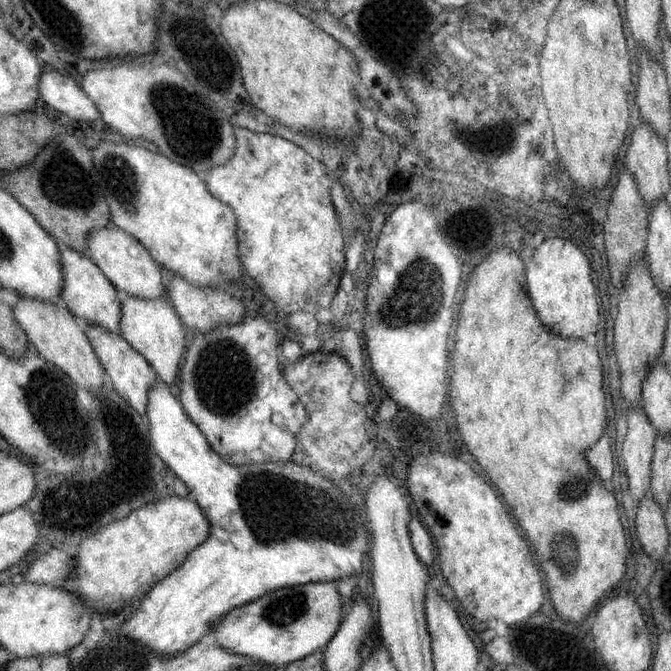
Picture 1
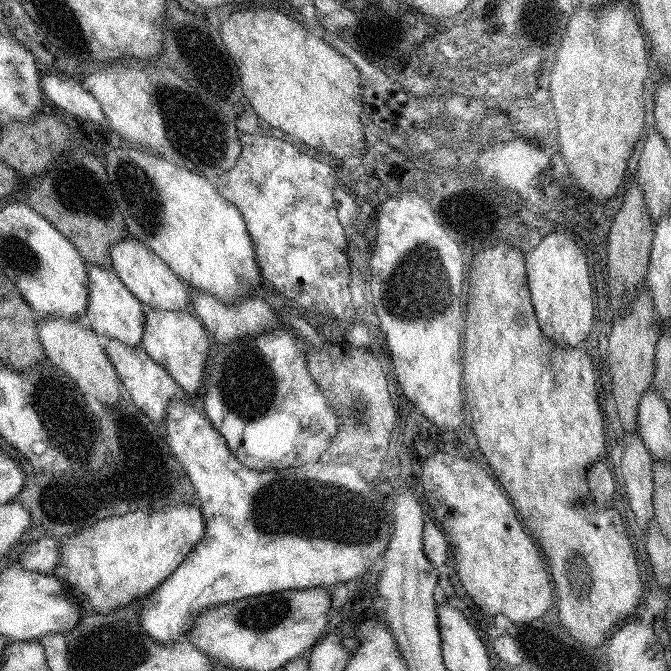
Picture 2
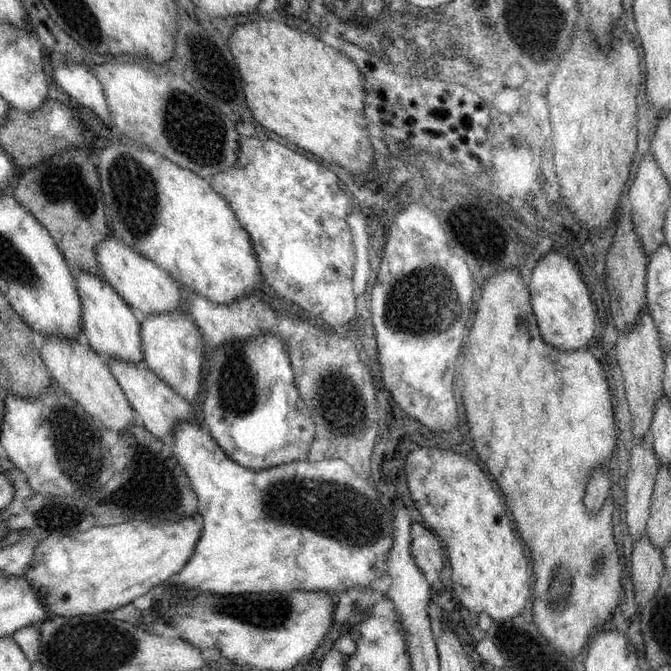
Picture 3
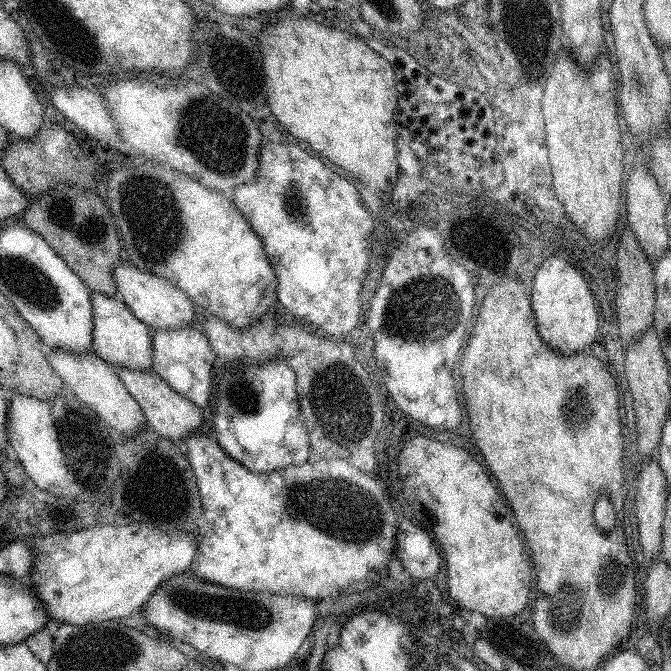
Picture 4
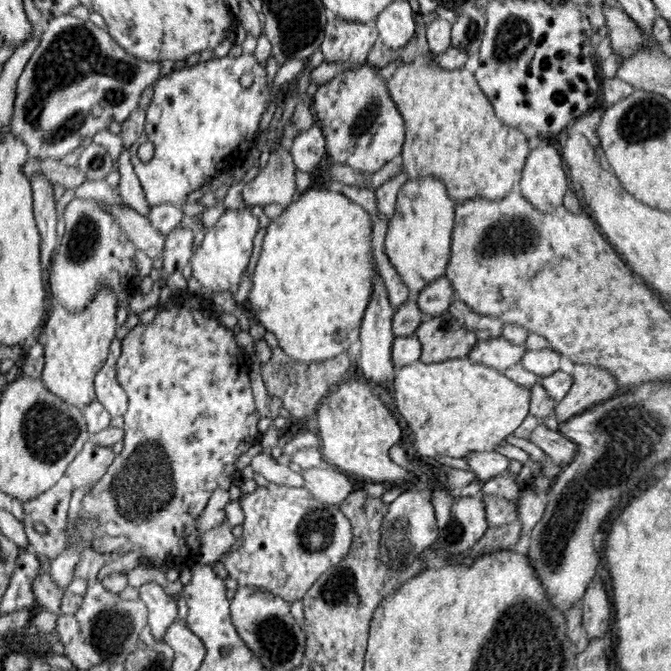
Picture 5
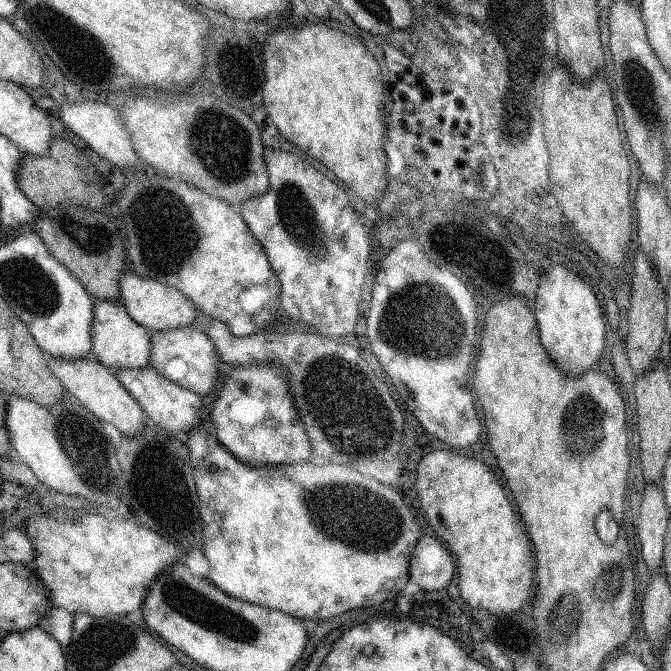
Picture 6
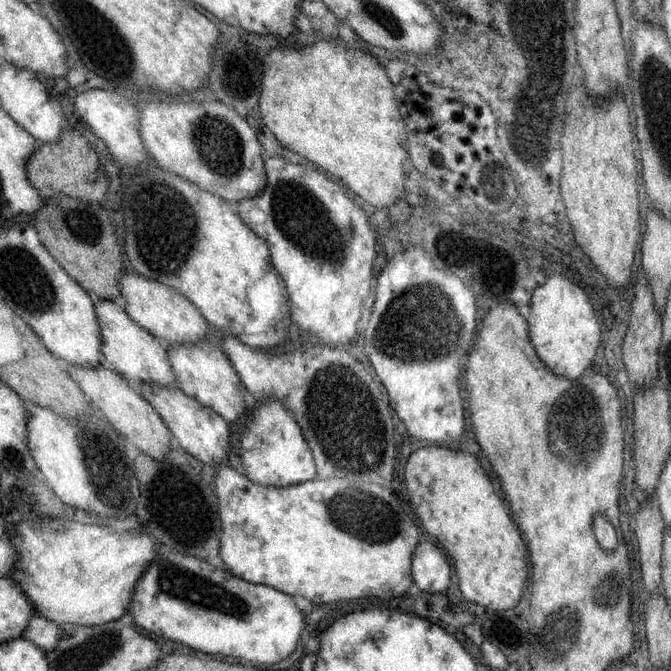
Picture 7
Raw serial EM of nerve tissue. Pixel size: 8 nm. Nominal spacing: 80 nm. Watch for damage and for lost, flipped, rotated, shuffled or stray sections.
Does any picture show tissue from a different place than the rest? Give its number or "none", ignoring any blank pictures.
5

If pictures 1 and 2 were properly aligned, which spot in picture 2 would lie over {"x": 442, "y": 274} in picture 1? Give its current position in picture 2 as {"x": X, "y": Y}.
{"x": 441, "y": 250}

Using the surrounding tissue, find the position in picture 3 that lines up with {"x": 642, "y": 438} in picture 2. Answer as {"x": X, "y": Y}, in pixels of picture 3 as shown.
{"x": 651, "y": 425}

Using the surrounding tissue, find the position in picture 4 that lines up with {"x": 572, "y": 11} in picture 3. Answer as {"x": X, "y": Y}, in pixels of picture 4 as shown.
{"x": 556, "y": 15}

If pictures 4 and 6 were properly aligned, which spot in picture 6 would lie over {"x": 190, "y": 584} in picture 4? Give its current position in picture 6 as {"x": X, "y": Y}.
{"x": 190, "y": 589}

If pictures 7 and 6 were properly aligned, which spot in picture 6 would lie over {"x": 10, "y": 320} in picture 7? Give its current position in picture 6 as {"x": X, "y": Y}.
{"x": 13, "y": 328}

